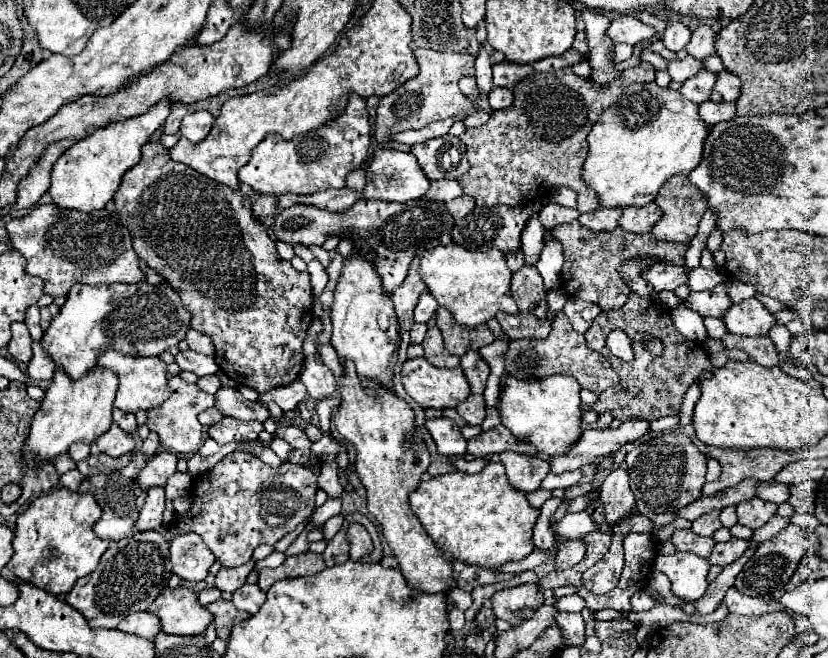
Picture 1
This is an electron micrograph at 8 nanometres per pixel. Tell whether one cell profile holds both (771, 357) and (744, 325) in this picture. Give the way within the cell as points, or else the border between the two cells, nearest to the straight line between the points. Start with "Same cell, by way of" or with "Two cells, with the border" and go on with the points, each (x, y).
Two cells, with the border (729, 333), (734, 333), (740, 336), (747, 337), (762, 337), (768, 335)

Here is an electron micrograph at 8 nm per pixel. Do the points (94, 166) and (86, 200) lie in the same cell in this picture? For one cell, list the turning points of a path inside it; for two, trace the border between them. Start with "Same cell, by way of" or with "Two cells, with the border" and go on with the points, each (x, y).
Same cell, by way of (81, 183)

